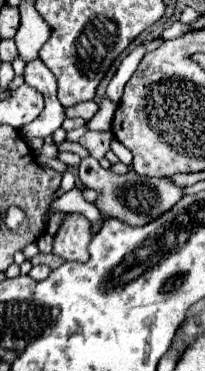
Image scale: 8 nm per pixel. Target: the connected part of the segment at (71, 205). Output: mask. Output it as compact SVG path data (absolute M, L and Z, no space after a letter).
M74 186L70 192L62 194L58 200L52 202L52 206L48 208L48 214L46 214L46 220L44 220L44 228L42 228L42 230L46 230L46 226L48 226L48 222L50 222L50 218L52 218L54 212L80 212L80 214L84 214L90 222L96 222L96 224L104 222L104 218L102 218L102 214L98 212L98 208L96 208L94 204L86 202L86 200L82 198L80 188L76 188L76 186Z

